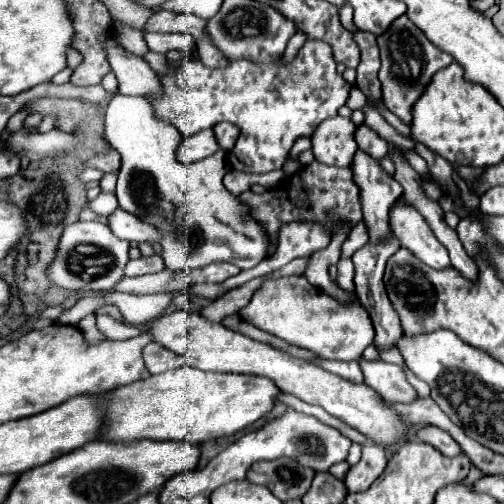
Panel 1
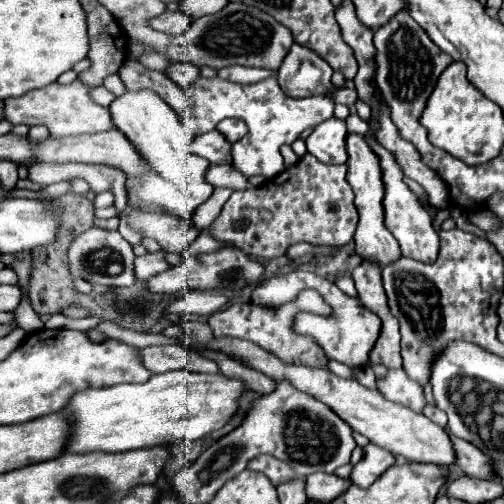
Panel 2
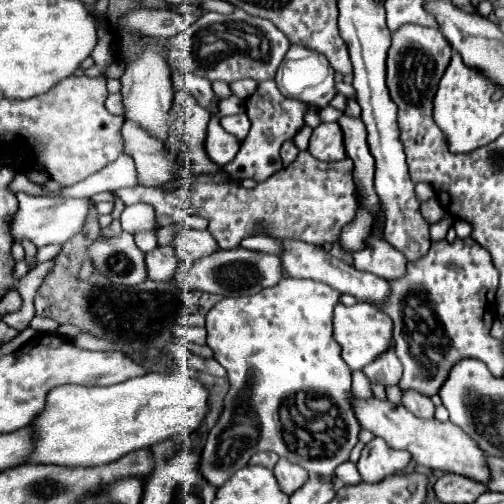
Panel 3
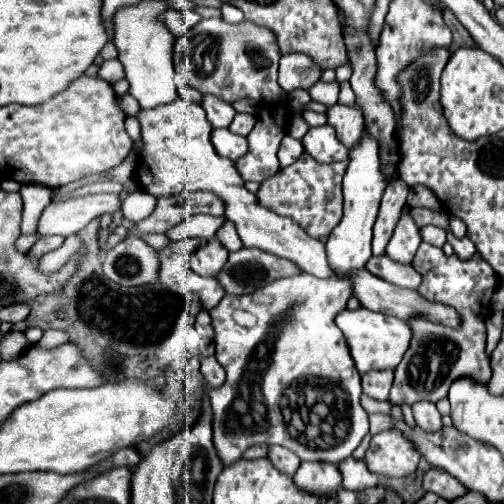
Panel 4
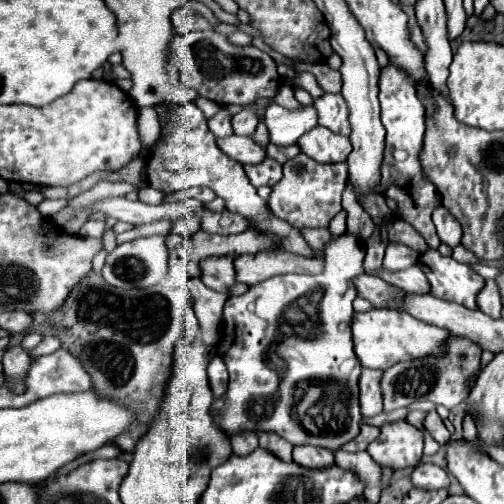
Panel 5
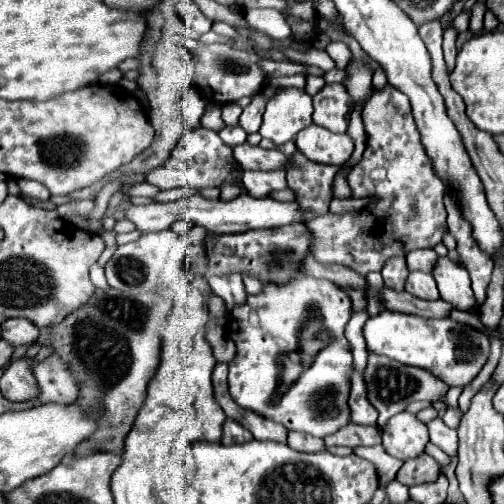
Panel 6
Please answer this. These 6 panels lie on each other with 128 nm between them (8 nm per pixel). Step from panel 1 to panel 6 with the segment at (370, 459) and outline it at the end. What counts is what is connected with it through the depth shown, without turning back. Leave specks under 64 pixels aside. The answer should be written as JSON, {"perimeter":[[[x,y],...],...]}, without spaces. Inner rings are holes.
{"perimeter":[[[400,412],[392,416],[392,420],[388,420],[388,424],[382,428],[384,450],[402,462],[420,456],[426,444],[428,428],[426,424],[416,420],[414,414]]]}

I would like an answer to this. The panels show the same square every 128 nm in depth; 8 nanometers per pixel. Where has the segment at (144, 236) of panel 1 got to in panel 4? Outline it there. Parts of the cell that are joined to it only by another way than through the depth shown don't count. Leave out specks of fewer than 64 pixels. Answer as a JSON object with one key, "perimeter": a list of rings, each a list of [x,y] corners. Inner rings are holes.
{"perimeter":[[[212,238],[196,248],[196,252],[192,252],[192,256],[188,258],[188,266],[200,276],[214,276],[226,264],[226,258],[228,250],[216,238]]]}

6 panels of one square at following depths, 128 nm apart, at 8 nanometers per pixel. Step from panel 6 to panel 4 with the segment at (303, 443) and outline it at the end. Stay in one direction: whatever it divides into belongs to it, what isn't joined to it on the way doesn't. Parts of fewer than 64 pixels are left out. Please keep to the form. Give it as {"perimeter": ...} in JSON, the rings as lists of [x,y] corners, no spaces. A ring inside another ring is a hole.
{"perimeter":[[[302,462],[294,474],[294,484],[304,494],[330,498],[342,486],[342,476],[336,466],[322,462]]]}

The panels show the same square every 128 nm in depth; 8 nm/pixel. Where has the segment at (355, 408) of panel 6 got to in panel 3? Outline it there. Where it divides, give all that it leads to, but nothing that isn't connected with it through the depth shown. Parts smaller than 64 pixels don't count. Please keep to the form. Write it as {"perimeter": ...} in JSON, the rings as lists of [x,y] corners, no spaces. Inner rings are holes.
{"perimeter":[[[384,352],[384,356],[380,356],[380,360],[368,364],[368,368],[364,368],[364,374],[368,376],[368,380],[372,384],[392,386],[392,384],[400,382],[402,364],[400,364],[396,352]]]}

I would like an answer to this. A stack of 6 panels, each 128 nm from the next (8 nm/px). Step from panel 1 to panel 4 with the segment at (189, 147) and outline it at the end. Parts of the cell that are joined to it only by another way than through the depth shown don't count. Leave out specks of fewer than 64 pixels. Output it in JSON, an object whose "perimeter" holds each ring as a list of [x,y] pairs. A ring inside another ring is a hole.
{"perimeter":[[[212,130],[210,140],[214,144],[214,150],[230,160],[238,160],[240,156],[244,156],[244,152],[248,152],[246,138],[232,134],[230,130]]]}

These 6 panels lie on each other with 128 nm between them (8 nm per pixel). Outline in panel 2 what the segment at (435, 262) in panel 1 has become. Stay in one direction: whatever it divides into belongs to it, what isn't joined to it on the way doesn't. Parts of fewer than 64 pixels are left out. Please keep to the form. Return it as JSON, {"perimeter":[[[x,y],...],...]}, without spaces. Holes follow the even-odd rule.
{"perimeter":[[[374,138],[368,140],[370,148],[380,156],[380,164],[382,164],[382,172],[384,172],[384,184],[386,184],[386,196],[384,196],[384,210],[386,210],[386,226],[390,228],[392,236],[398,240],[402,256],[414,258],[418,262],[434,262],[438,256],[438,248],[440,248],[440,240],[438,240],[438,232],[432,228],[432,216],[420,206],[420,202],[416,200],[418,196],[402,182],[402,170],[396,162],[396,158],[382,148]]]}

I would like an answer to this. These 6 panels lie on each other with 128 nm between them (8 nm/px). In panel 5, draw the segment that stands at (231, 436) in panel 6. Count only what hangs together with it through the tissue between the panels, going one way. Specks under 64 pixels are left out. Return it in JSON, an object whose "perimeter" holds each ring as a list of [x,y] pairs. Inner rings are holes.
{"perimeter":[[[242,432],[232,436],[232,450],[238,456],[246,456],[248,452],[254,452],[254,448],[258,448],[258,436],[252,432]]]}

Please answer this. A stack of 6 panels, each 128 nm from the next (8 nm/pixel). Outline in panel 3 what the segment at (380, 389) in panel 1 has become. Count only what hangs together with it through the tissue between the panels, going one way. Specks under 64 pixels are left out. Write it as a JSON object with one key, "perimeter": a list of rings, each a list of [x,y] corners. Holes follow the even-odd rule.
{"perimeter":[[[402,392],[402,406],[408,408],[414,416],[420,418],[434,418],[434,404],[428,396],[420,392]]]}

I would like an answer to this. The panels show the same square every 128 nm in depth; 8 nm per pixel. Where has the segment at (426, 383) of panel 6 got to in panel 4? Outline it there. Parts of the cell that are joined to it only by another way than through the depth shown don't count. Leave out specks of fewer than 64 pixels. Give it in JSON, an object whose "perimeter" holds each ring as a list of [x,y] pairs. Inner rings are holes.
{"perimeter":[[[422,242],[414,256],[414,268],[422,276],[422,286],[416,288],[428,302],[450,306],[460,316],[460,328],[448,328],[430,322],[426,316],[414,316],[408,322],[412,328],[412,344],[396,366],[390,400],[400,404],[414,404],[418,400],[438,402],[448,396],[450,384],[460,376],[472,376],[478,382],[488,382],[492,376],[490,356],[486,354],[486,318],[490,314],[490,300],[498,288],[498,274],[476,252],[470,260],[460,260],[456,254],[444,256],[442,248]]]}

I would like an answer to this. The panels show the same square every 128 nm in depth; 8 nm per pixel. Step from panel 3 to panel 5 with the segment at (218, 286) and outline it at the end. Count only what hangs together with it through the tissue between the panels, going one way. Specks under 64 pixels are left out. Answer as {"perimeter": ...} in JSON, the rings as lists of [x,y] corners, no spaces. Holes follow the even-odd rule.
{"perimeter":[[[256,252],[252,256],[236,256],[236,280],[246,286],[256,286],[262,280],[280,274],[318,274],[324,262],[314,258],[302,258],[290,252]]]}

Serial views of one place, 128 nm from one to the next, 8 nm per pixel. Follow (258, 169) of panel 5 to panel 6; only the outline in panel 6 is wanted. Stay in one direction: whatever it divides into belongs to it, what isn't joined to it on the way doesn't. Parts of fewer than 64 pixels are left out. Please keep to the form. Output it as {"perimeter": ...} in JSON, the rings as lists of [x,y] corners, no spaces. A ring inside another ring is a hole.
{"perimeter":[[[244,172],[242,176],[244,186],[248,188],[248,194],[256,198],[264,198],[272,190],[284,190],[286,188],[286,172]]]}

